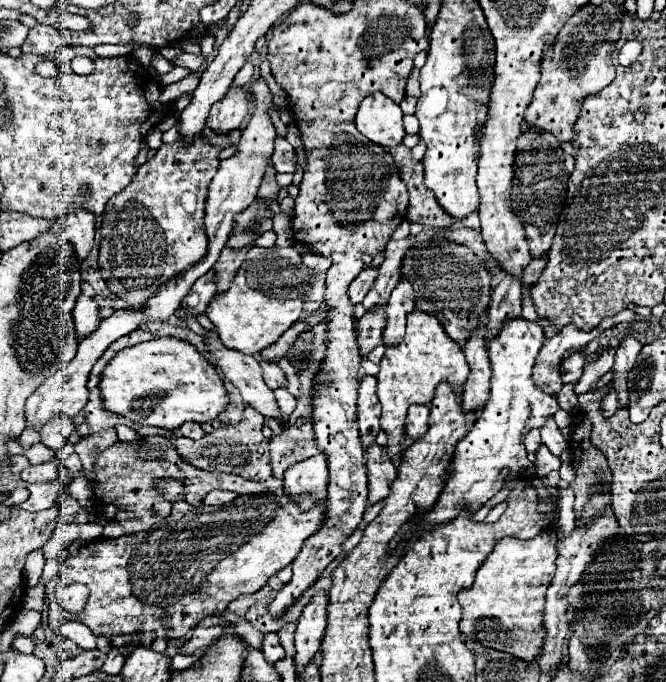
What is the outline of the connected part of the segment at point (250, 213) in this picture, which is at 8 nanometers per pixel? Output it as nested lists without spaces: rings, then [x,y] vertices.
[[[266,204],[250,206],[242,216],[238,216],[238,228],[234,228],[226,246],[242,248],[252,244],[262,232],[272,230],[272,214],[266,214]]]

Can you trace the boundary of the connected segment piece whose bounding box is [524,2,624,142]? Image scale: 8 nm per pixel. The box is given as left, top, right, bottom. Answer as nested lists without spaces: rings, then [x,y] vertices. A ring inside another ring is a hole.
[[[604,2],[602,6],[586,8],[574,14],[558,34],[558,40],[550,46],[542,60],[542,78],[534,90],[534,98],[526,108],[524,120],[538,128],[552,132],[560,142],[574,138],[574,120],[580,112],[580,102],[590,92],[600,92],[616,78],[612,66],[614,42],[620,38],[618,16],[624,12],[622,6],[612,6]]]

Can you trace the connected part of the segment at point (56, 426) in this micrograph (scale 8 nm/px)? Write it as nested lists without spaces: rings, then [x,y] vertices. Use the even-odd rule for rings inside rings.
[[[54,416],[52,420],[48,420],[42,430],[40,430],[40,440],[54,452],[58,452],[64,442],[68,440],[68,436],[74,432],[74,420],[70,416]]]

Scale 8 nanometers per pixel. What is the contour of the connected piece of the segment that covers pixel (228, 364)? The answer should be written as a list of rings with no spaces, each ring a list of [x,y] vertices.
[[[206,330],[206,336],[202,340],[206,352],[214,358],[214,366],[220,368],[222,374],[240,390],[246,404],[256,408],[262,416],[282,416],[274,392],[264,384],[262,368],[254,356],[226,348],[220,342],[218,334],[212,330]]]

